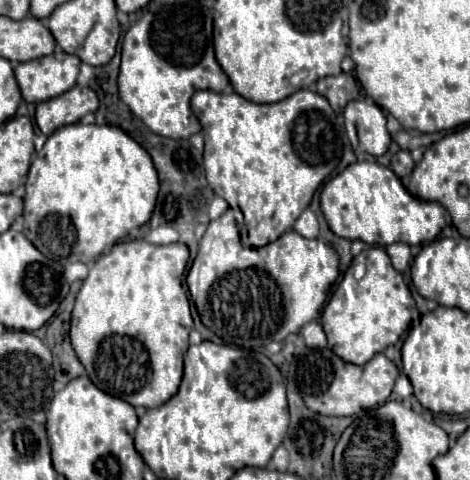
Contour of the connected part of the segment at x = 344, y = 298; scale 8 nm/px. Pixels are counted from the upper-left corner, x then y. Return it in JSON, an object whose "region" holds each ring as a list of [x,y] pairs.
{"region":[[[368,248],[353,259],[332,294],[322,316],[322,328],[328,336],[328,348],[350,364],[366,364],[374,354],[396,344],[407,332],[417,312],[415,301],[398,270],[392,268],[388,254],[380,248]]]}

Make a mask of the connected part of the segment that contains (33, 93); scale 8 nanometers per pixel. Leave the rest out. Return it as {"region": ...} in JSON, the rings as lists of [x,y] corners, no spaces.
{"region":[[[56,48],[54,54],[16,64],[14,74],[26,102],[38,104],[70,90],[76,84],[80,58]]]}

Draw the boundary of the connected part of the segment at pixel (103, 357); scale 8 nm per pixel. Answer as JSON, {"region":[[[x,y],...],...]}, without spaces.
{"region":[[[178,232],[178,242],[172,242],[172,244],[168,244],[168,246],[150,244],[150,242],[146,240],[146,237],[145,239],[120,241],[113,246],[108,254],[100,254],[100,256],[96,256],[96,260],[92,260],[92,262],[69,262],[66,264],[66,268],[64,268],[64,278],[66,278],[68,282],[84,280],[84,278],[88,276],[88,278],[84,280],[84,284],[82,284],[78,296],[76,296],[76,306],[74,306],[74,310],[72,310],[72,322],[70,322],[70,342],[72,348],[74,348],[76,356],[78,356],[78,360],[82,362],[82,366],[86,368],[88,378],[90,378],[92,382],[96,382],[96,386],[98,386],[100,390],[104,390],[104,392],[110,394],[110,396],[122,398],[124,402],[132,404],[134,408],[136,408],[136,406],[156,408],[156,406],[162,406],[166,400],[170,400],[170,396],[174,396],[174,392],[178,392],[178,386],[180,386],[180,380],[182,380],[182,356],[184,356],[186,348],[198,346],[198,344],[206,340],[213,342],[211,340],[213,333],[202,324],[196,306],[191,299],[189,300],[190,304],[188,304],[186,292],[184,292],[184,288],[182,288],[182,276],[184,276],[186,264],[188,264],[190,259],[190,251],[184,242],[180,242],[180,236],[182,236],[182,234]]]}

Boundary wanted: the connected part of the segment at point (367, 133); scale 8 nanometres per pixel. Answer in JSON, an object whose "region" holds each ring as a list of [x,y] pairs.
{"region":[[[354,100],[344,110],[346,124],[354,124],[356,140],[352,138],[352,148],[356,152],[368,152],[372,156],[382,156],[390,146],[390,134],[386,130],[386,116],[380,106],[370,100]]]}

